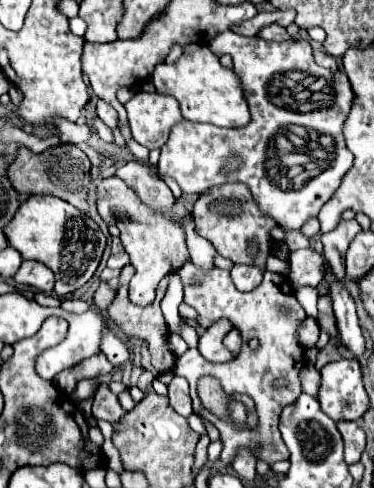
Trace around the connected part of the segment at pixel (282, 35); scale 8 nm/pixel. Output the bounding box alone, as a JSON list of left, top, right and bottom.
[258,25,292,41]

